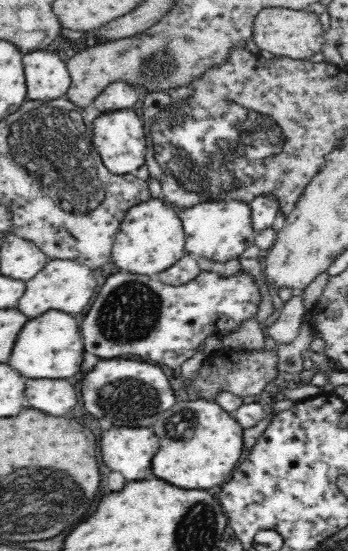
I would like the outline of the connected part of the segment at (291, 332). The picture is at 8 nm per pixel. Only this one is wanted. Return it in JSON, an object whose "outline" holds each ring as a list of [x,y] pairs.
{"outline":[[[295,292],[286,301],[276,322],[268,327],[268,335],[278,344],[291,343],[298,336],[307,313],[301,292]]]}

